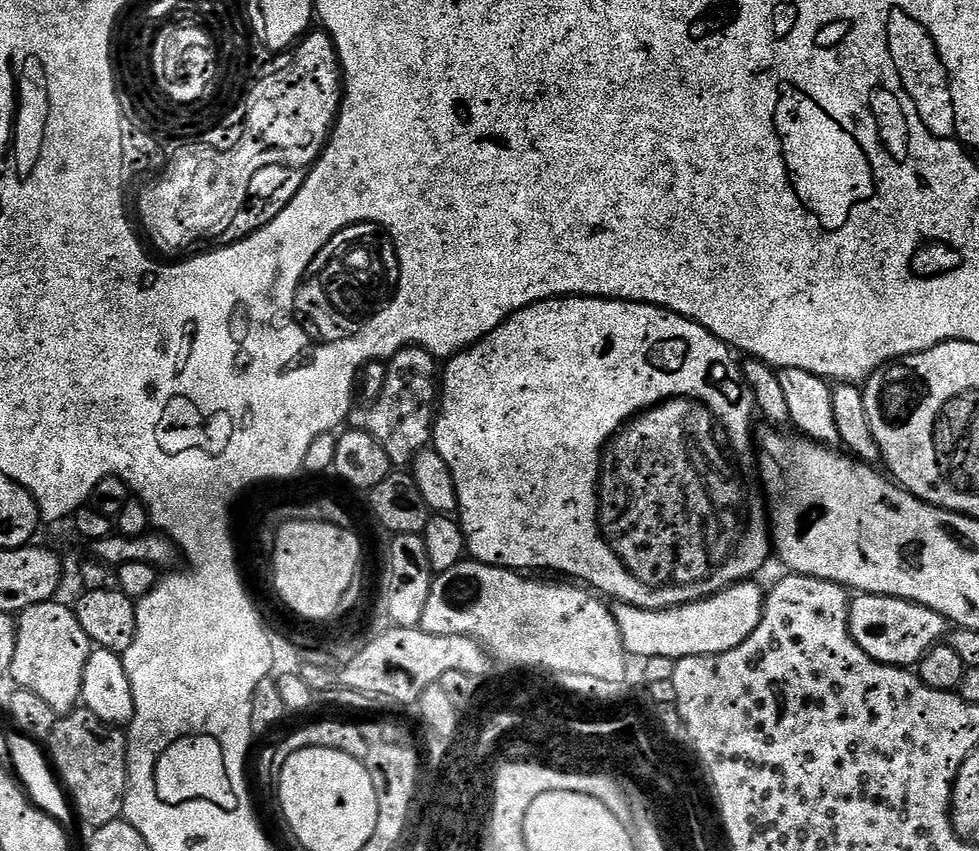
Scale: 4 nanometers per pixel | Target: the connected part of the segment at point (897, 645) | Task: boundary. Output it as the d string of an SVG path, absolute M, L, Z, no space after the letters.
M856 594L851 597L848 605L848 629L874 658L883 664L895 664L897 666L915 666L931 648L945 639L946 621L942 614L930 610L921 604L915 604L902 598L890 598L878 594Z

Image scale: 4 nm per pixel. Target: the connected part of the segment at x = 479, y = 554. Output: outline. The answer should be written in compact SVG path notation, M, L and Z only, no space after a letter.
M561 296L555 300L539 300L537 304L526 306L508 320L503 320L489 336L482 337L478 343L471 344L463 352L456 353L445 363L448 365L445 368L443 365L442 368L442 379L438 384L438 411L435 413L432 425L431 447L435 448L438 454L442 454L442 462L450 466L450 474L454 478L454 486L458 494L458 519L460 528L464 531L467 555L480 564L493 564L495 568L513 570L549 568L552 572L565 572L568 575L565 577L583 582L589 589L605 597L613 596L611 598L613 601L646 610L677 608L680 604L689 604L706 598L706 580L710 580L718 572L724 572L726 564L732 560L740 542L744 542L744 536L752 526L752 510L746 510L743 504L748 500L748 463L752 460L752 448L754 452L754 432L752 436L754 401L748 383L744 381L741 365L738 360L736 364L735 358L737 359L733 349L722 343L712 332L707 332L702 325L688 320L685 316L669 312L667 308L655 308L653 304L635 304L632 300L601 300L598 296Z

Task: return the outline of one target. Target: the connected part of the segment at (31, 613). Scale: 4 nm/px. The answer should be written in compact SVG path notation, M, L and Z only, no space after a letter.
M49 602L35 604L19 613L18 650L14 650L14 666L10 677L17 689L38 694L50 710L57 714L77 711L81 703L82 674L88 655L94 651L92 639L78 626L78 618L71 607Z

